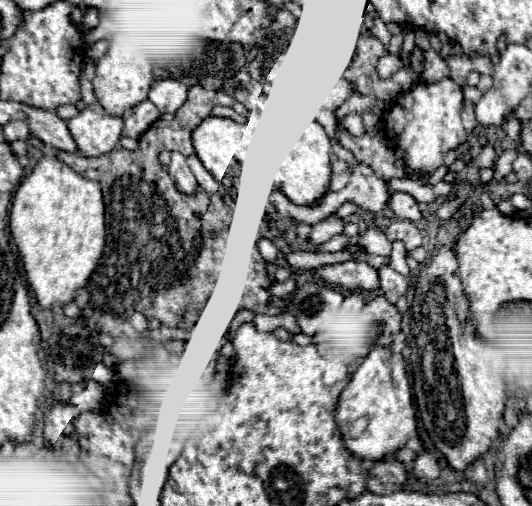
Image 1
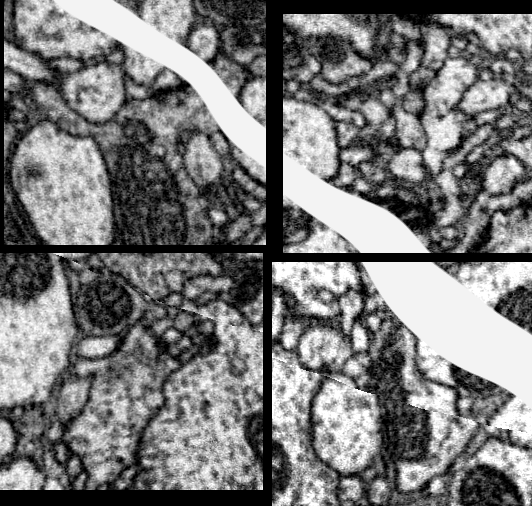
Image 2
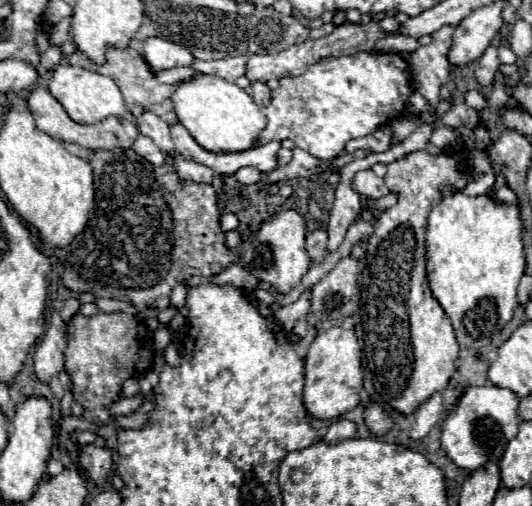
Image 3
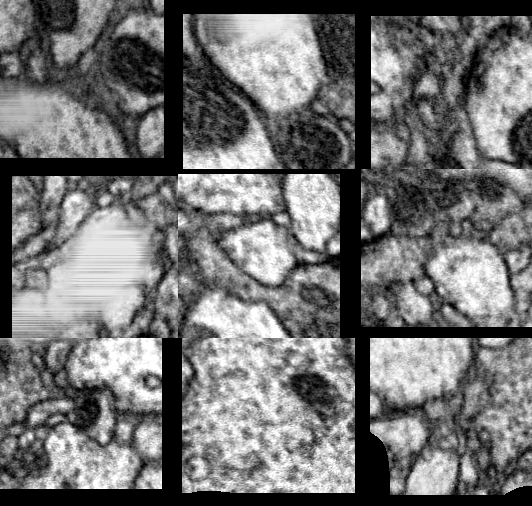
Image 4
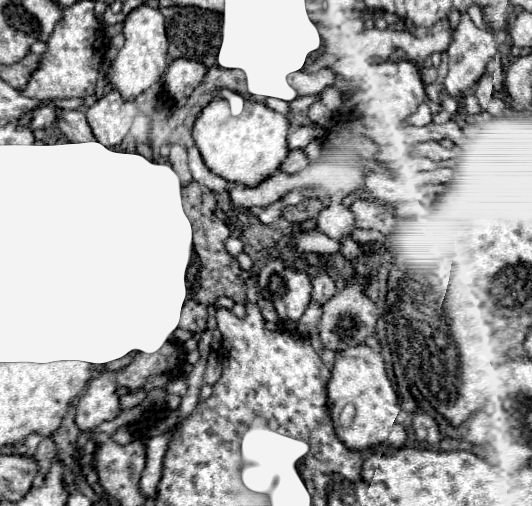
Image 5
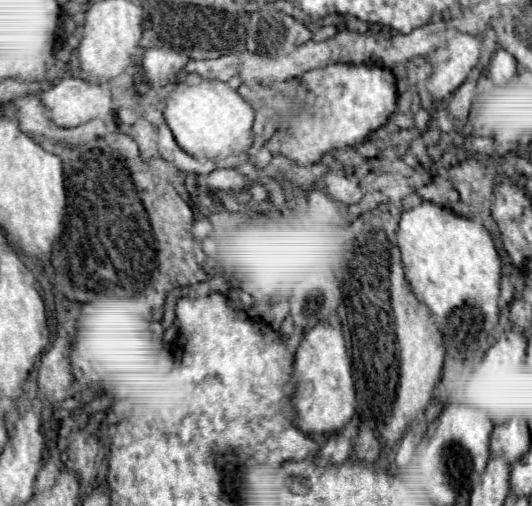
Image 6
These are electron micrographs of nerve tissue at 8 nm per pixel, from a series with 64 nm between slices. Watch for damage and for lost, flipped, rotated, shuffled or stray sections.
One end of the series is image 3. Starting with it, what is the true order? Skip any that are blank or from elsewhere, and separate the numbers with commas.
3, 6, 5, 1, 2, 4

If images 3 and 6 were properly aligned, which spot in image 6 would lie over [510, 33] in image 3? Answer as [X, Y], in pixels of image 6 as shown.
[492, 63]

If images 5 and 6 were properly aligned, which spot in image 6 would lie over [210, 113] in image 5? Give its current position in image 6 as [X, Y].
[186, 101]

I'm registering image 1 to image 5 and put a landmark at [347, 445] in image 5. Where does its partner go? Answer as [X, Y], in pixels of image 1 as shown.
[355, 452]

